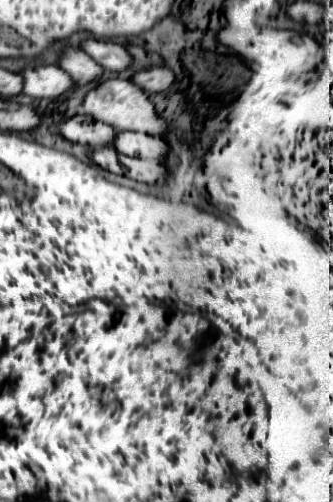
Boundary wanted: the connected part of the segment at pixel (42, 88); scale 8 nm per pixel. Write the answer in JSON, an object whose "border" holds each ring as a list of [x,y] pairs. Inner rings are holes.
{"border":[[[37,65],[23,71],[23,93],[33,99],[57,99],[75,87],[75,81],[61,67]]]}

